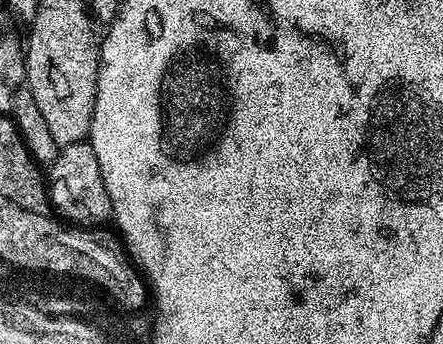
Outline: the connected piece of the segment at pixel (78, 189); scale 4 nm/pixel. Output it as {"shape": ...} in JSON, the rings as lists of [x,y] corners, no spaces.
{"shape":[[[85,140],[83,142],[75,142],[74,144],[70,144],[69,146],[61,146],[60,154],[47,167],[46,181],[48,183],[48,200],[51,209],[55,211],[57,215],[63,216],[65,219],[67,219],[69,223],[111,223],[113,221],[112,201],[110,200],[110,192],[106,192],[106,184],[102,180],[102,168],[98,168],[98,156],[94,152],[91,141]]]}

